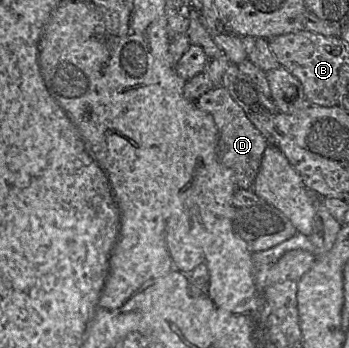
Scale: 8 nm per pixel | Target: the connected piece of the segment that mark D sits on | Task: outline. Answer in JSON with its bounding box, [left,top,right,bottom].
[195,85,269,189]

